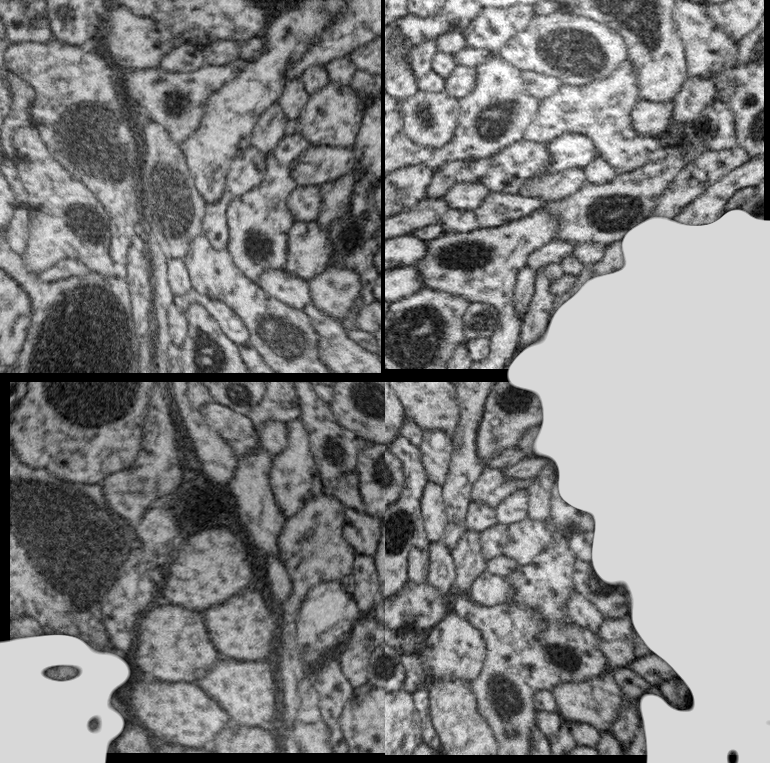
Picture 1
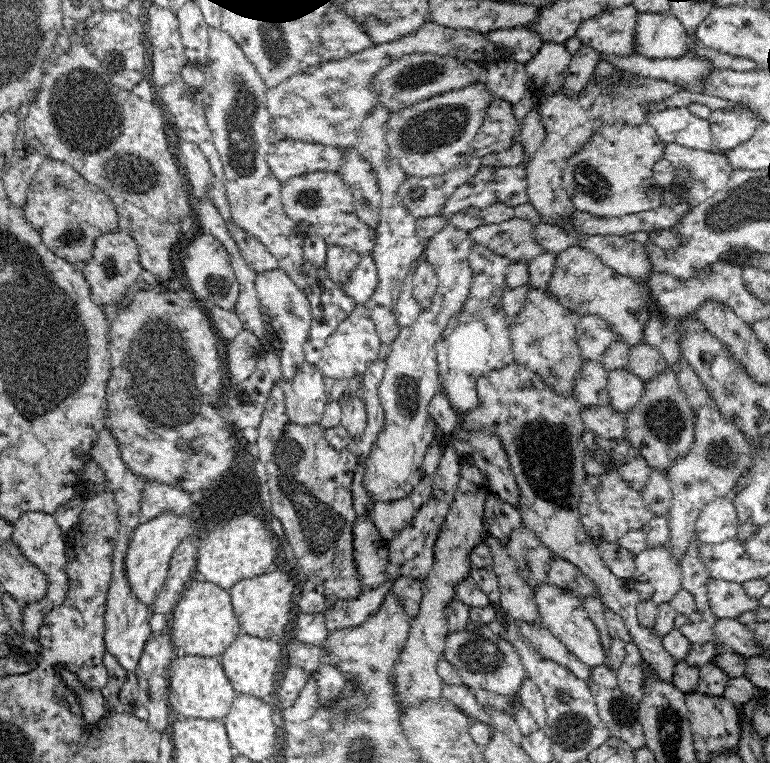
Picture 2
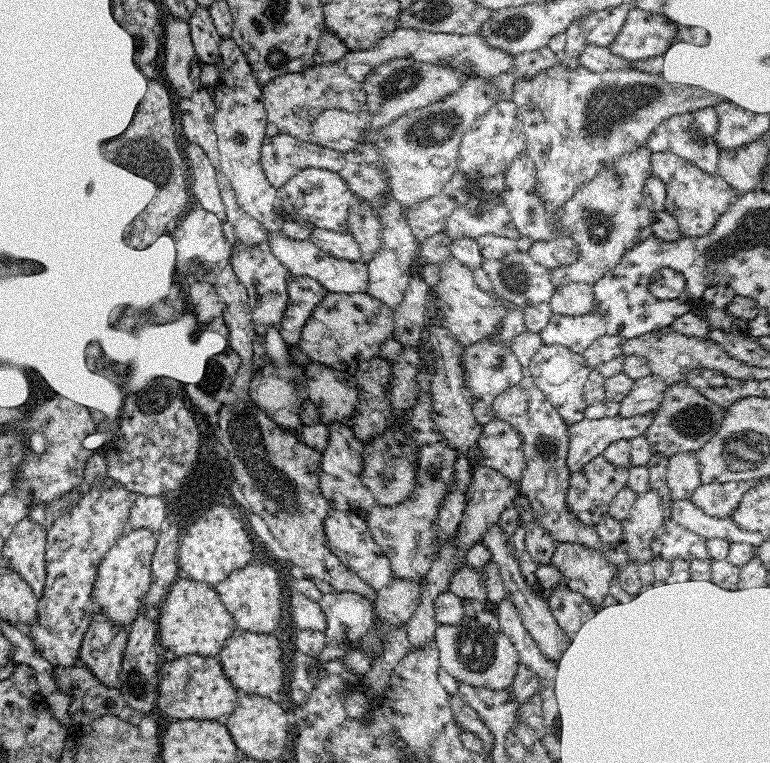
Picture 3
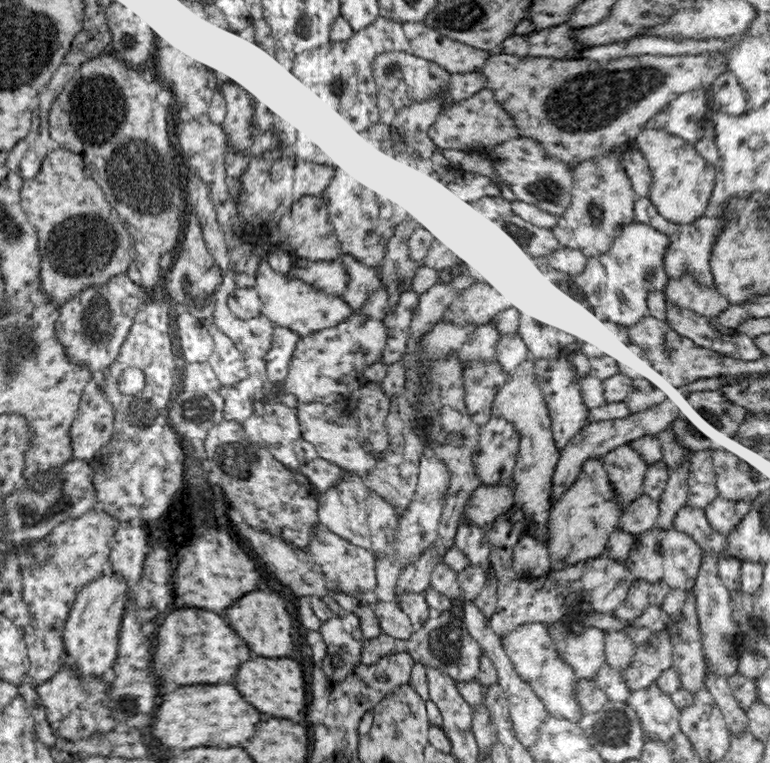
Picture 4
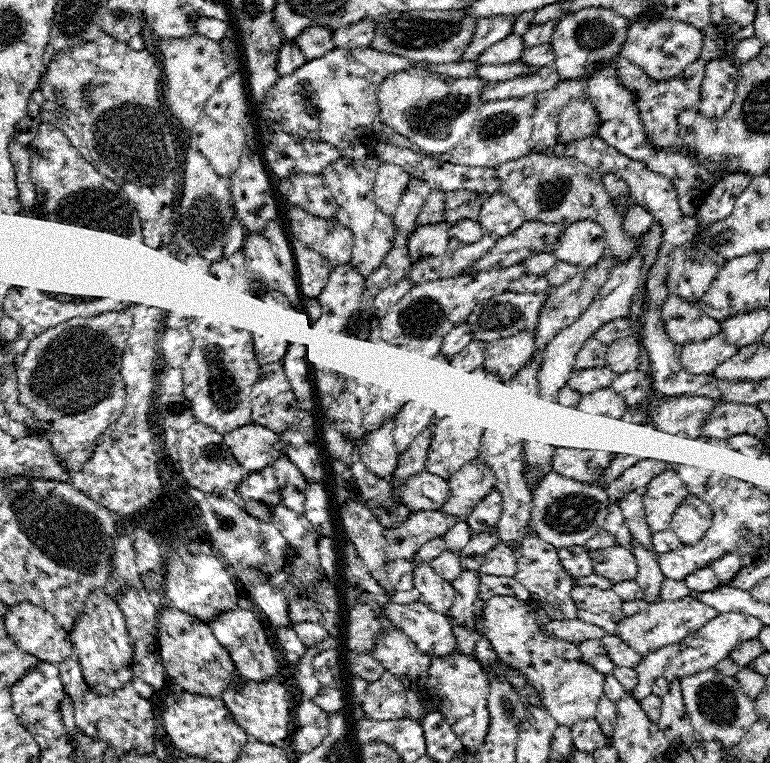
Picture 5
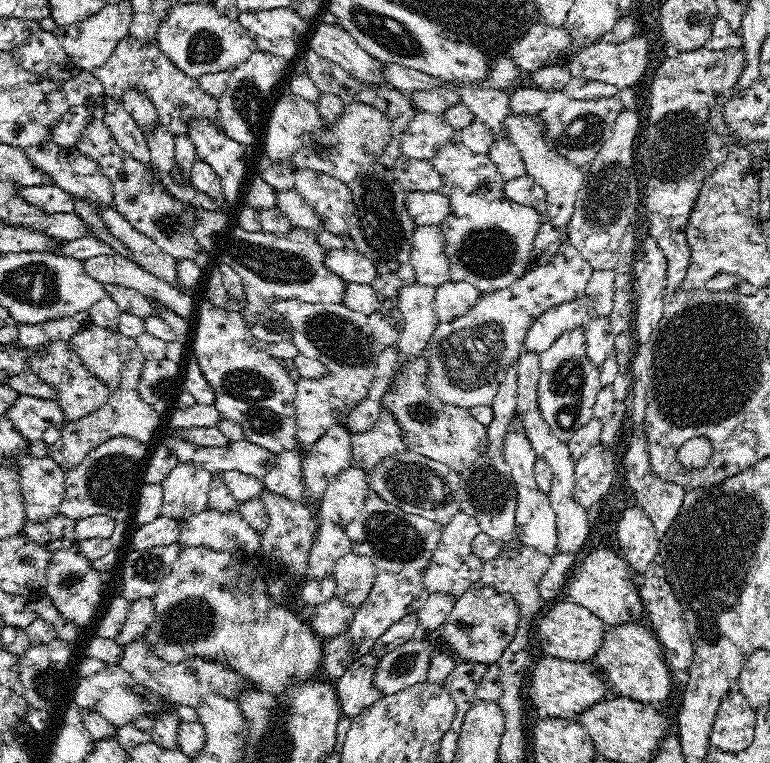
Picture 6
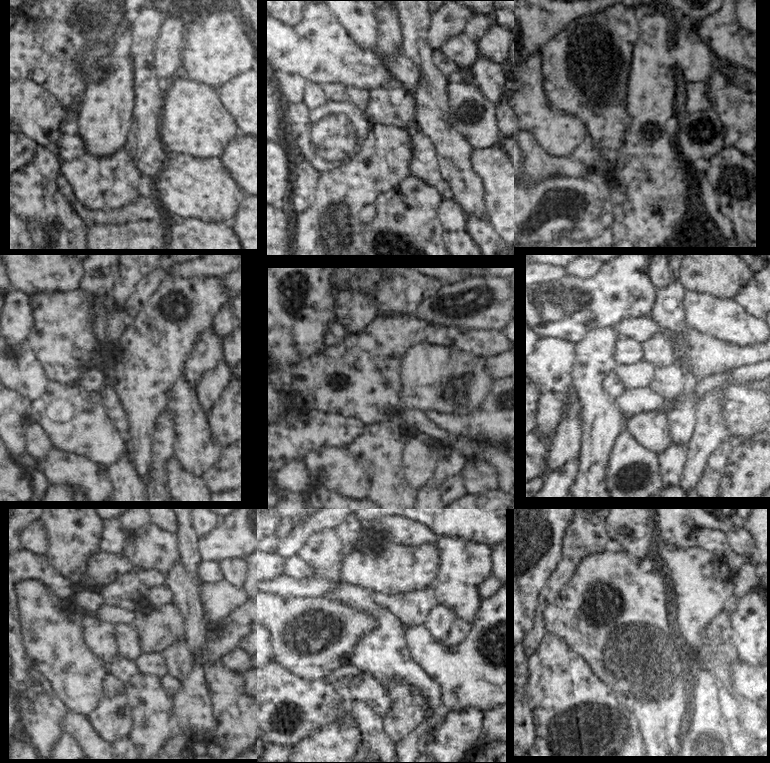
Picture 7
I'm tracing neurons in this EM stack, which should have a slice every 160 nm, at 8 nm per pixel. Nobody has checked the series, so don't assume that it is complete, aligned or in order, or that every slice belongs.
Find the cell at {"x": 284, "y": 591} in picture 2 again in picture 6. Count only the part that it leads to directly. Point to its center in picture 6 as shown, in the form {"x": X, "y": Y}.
{"x": 569, "y": 632}

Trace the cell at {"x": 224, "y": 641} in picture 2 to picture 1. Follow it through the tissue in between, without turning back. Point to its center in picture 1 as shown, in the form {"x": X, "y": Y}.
{"x": 173, "y": 648}

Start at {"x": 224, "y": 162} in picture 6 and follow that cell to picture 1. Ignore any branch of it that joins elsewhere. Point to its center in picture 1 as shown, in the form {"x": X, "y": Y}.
{"x": 572, "y": 151}

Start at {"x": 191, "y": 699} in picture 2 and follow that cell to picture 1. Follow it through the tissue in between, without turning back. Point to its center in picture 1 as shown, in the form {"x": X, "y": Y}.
{"x": 181, "y": 714}

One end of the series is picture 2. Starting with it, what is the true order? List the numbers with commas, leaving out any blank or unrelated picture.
2, 3, 4, 7, 5, 1, 6

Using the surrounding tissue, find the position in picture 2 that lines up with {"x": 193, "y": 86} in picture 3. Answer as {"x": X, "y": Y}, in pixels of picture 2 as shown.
{"x": 178, "y": 95}

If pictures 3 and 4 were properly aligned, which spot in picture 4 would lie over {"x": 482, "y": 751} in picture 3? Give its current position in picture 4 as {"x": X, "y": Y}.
{"x": 457, "y": 750}

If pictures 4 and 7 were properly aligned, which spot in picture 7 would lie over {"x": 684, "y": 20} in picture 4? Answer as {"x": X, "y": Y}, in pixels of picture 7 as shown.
{"x": 394, "y": 556}

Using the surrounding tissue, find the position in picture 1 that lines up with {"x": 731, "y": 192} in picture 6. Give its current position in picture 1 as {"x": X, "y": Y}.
{"x": 49, "y": 181}

